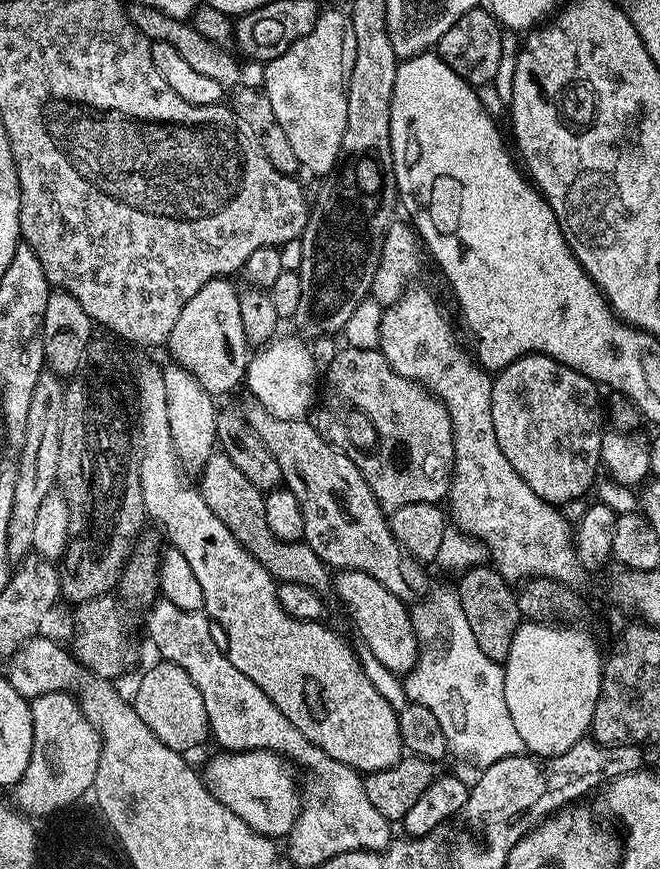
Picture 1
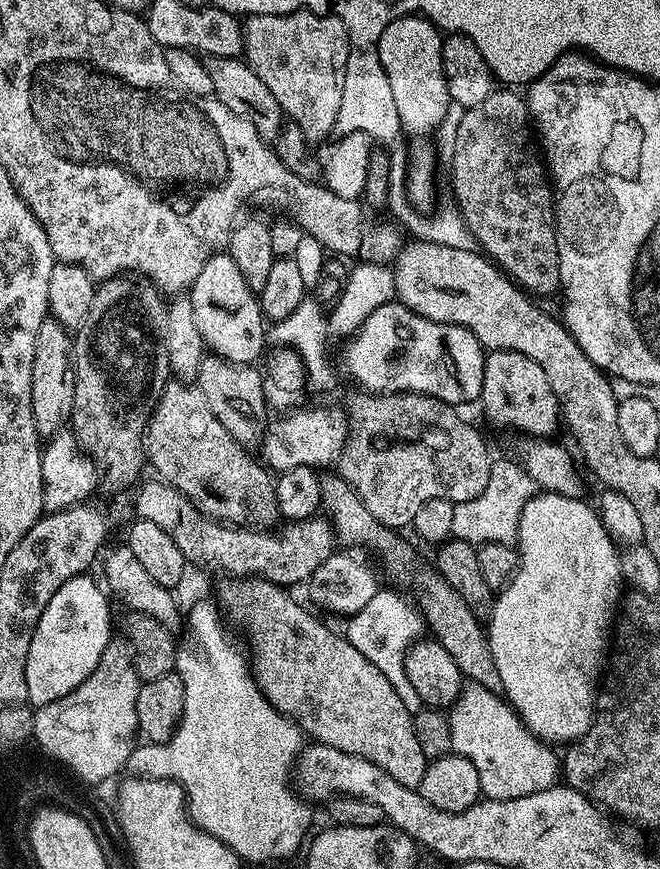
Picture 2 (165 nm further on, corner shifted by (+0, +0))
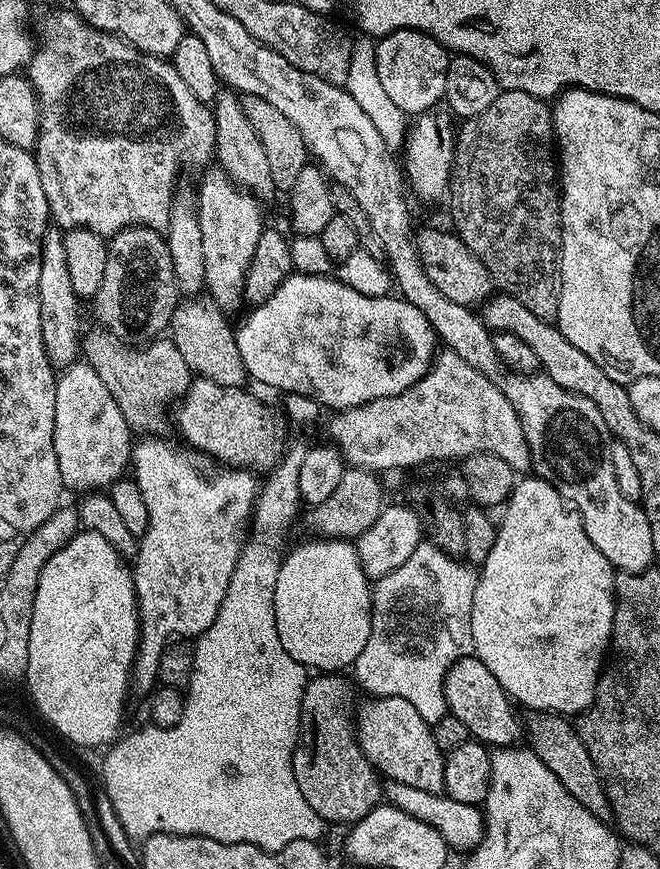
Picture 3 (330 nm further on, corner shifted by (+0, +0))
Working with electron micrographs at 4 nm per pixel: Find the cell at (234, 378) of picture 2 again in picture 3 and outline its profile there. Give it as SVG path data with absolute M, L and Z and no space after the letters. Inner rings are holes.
M200 294L187 302L177 303L170 325L170 339L178 346L180 356L186 358L186 366L190 366L199 379L220 384L223 388L244 388L244 380L247 381L249 375L242 354L238 354L234 324L228 320L231 320L229 313L218 307L211 296Z

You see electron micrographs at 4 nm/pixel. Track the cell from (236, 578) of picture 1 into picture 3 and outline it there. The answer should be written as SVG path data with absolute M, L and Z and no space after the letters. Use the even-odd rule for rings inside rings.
M368 698L360 708L360 720L358 716L358 739L364 755L381 777L389 776L396 784L418 786L418 790L443 793L445 753L435 741L433 725L427 724L406 698Z

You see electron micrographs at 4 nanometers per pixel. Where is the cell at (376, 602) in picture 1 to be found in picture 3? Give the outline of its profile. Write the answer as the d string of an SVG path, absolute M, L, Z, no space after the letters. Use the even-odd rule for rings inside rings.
M474 654L464 656L444 675L444 697L448 703L448 712L464 722L469 737L475 738L493 749L511 748L521 743L525 735L521 713L508 691L486 670L486 666Z

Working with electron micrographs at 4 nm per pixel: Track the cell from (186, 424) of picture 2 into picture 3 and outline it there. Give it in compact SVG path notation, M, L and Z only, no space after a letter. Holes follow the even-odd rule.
M93 326L82 336L82 356L91 368L106 382L106 390L114 394L122 418L136 434L160 434L164 428L164 411L168 400L182 398L192 385L194 374L180 356L176 343L170 338L152 341L147 346L126 346L104 328Z

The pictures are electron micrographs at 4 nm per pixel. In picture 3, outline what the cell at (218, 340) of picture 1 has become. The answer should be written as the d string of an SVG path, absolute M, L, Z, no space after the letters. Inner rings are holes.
M213 167L205 171L203 176L204 181L198 187L198 222L202 226L202 255L206 261L204 286L214 303L232 314L245 299L244 286L248 269L255 250L258 249L260 235L266 229L266 223L260 213L261 201L239 188L223 168Z

